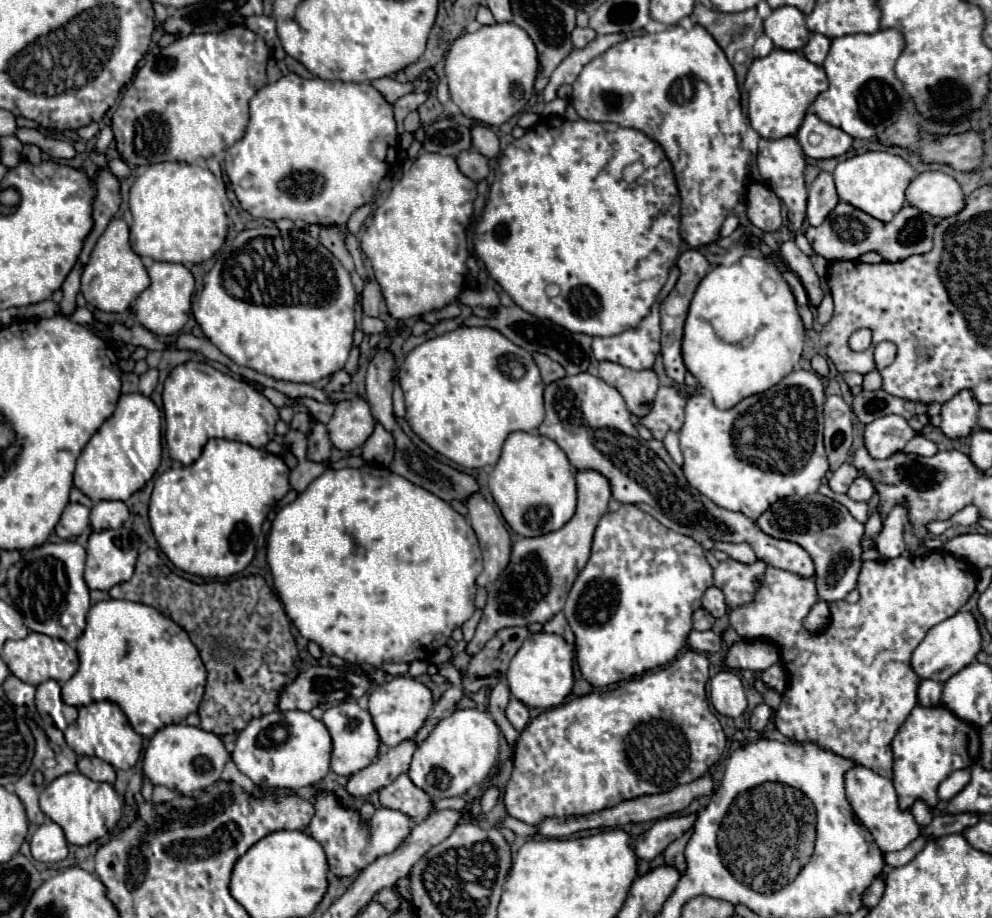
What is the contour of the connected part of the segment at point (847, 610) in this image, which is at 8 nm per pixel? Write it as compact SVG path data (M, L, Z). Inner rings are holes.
M931 551L927 555L901 555L901 557L895 557L895 561L865 561L863 567L861 567L861 573L859 573L859 581L857 581L857 591L859 591L859 601L857 603L847 603L847 601L835 601L831 605L831 619L829 619L829 625L825 629L821 629L819 633L811 633L803 627L803 619L807 617L809 613L809 587L815 585L813 579L807 579L807 577L799 577L797 573L787 573L783 569L775 569L775 567L769 567L765 571L765 577L763 577L763 585L761 589L757 591L757 597L753 603L749 605L743 605L743 607L737 607L729 613L729 621L731 621L731 627L739 633L741 639L747 639L747 641L753 641L753 639L769 639L769 641L775 641L775 645L779 647L781 651L781 665L785 667L787 675L789 675L789 687L787 691L783 693L783 701L781 701L781 707L775 715L775 727L779 729L779 733L783 733L785 737L789 737L791 741L815 741L817 745L841 755L841 757L851 757L855 759L859 765L865 765L869 769L873 769L875 773L879 773L881 777L887 777L891 779L893 777L893 751L891 751L891 741L897 733L897 729L903 725L903 721L909 717L909 713L913 711L913 707L917 705L917 687L919 687L919 675L913 671L911 667L911 653L913 649L923 641L925 633L941 623L943 619L955 615L965 603L967 599L973 595L975 591L975 575L973 575L973 569L971 565L967 565L967 561L959 559L959 557L953 557L951 553L947 551Z

